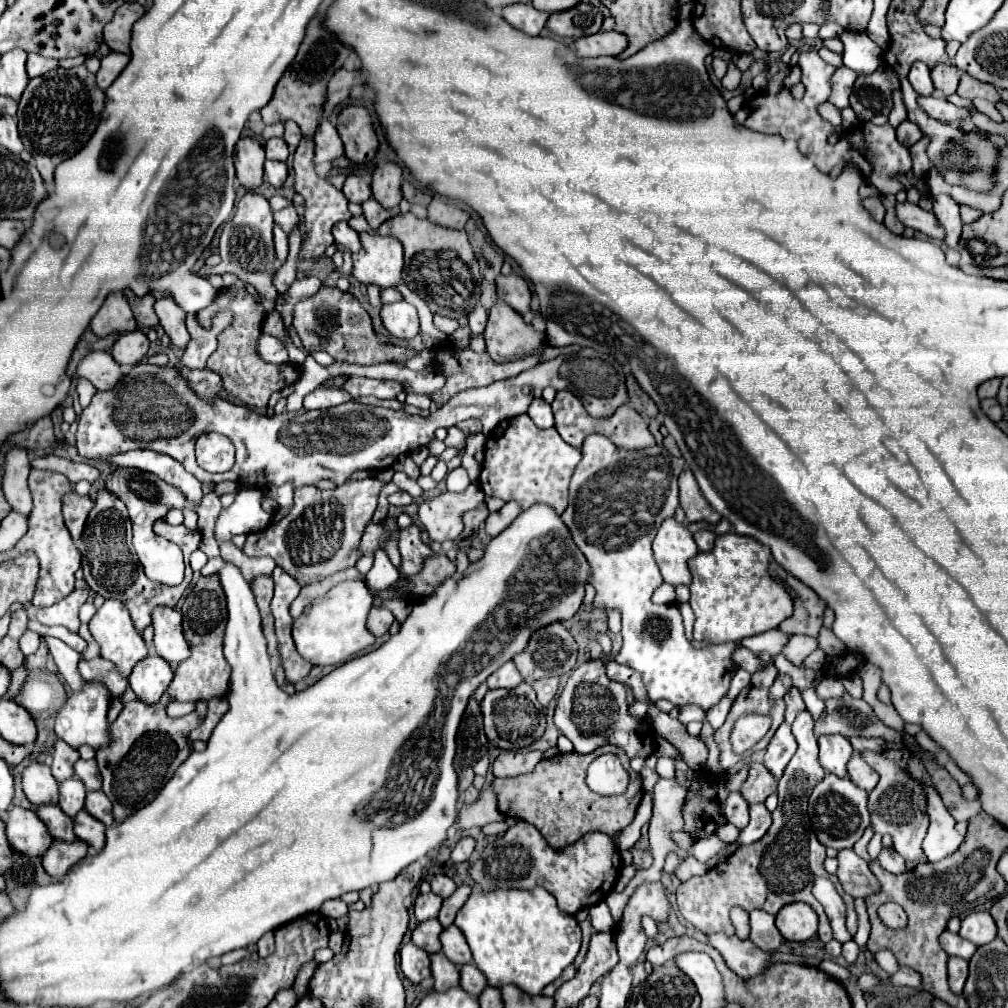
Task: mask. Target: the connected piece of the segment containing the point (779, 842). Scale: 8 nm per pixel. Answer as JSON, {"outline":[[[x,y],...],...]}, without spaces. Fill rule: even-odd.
{"outline":[[[803,712],[799,714],[799,718],[795,718],[793,736],[799,748],[787,764],[783,778],[779,780],[779,806],[773,812],[773,824],[767,834],[755,844],[739,846],[725,862],[711,868],[705,876],[683,882],[677,890],[679,912],[703,934],[723,932],[727,936],[733,936],[735,928],[729,918],[733,906],[739,906],[745,912],[765,910],[775,916],[789,902],[805,902],[819,916],[819,938],[823,942],[829,942],[833,938],[827,914],[811,894],[813,880],[817,876],[829,878],[829,872],[823,868],[823,862],[827,858],[825,846],[815,838],[815,832],[807,818],[807,794],[811,794],[815,782],[825,776],[825,770],[817,762],[817,738],[813,734],[813,718],[809,712]]]}

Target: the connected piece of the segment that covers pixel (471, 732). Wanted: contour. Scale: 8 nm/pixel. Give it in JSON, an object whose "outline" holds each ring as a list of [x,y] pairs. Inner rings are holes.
{"outline":[[[471,696],[467,710],[463,714],[459,734],[457,734],[457,756],[455,756],[455,770],[459,776],[459,790],[465,790],[473,784],[475,772],[473,764],[487,754],[489,742],[483,732],[483,716],[481,716],[481,706]]]}

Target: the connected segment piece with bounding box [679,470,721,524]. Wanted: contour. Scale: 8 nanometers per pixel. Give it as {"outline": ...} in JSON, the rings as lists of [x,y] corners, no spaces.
{"outline":[[[683,470],[679,476],[679,498],[681,498],[681,508],[687,514],[687,522],[699,522],[705,520],[709,524],[717,524],[721,516],[711,508],[711,504],[703,498],[695,476],[691,470]]]}

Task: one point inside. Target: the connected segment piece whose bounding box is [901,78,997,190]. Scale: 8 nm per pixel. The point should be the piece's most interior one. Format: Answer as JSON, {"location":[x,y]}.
{"location":[966,159]}

